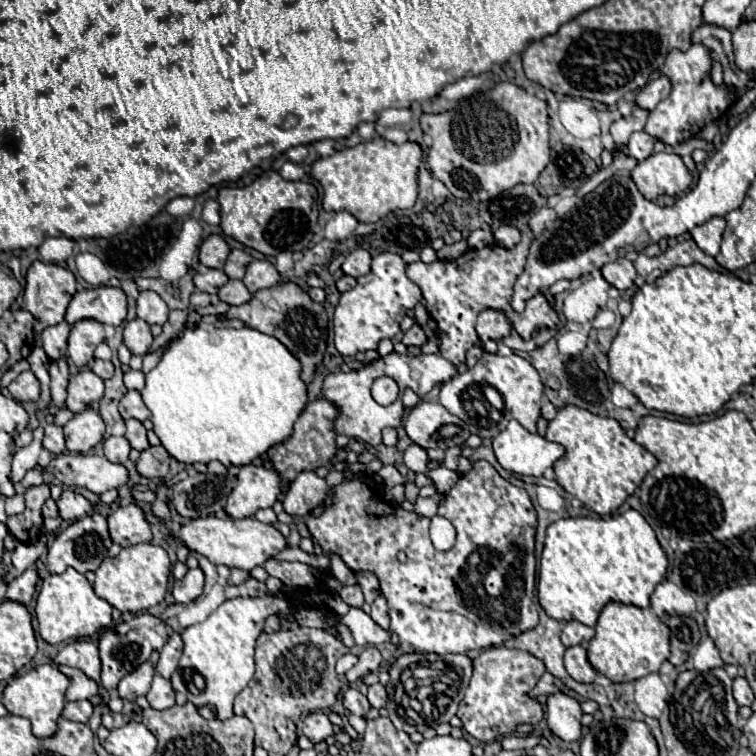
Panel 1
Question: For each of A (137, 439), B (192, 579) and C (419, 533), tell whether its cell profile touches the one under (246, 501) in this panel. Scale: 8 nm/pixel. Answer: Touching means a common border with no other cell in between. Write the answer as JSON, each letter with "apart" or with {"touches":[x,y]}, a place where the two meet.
{"A":"apart","B":"apart","C":"apart"}

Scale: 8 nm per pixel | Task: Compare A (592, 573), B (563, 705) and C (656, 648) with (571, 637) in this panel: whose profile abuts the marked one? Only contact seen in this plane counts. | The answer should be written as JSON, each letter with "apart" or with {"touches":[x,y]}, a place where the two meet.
{"A":{"touches":[580,622]},"B":"apart","C":{"touches":[591,637]}}

